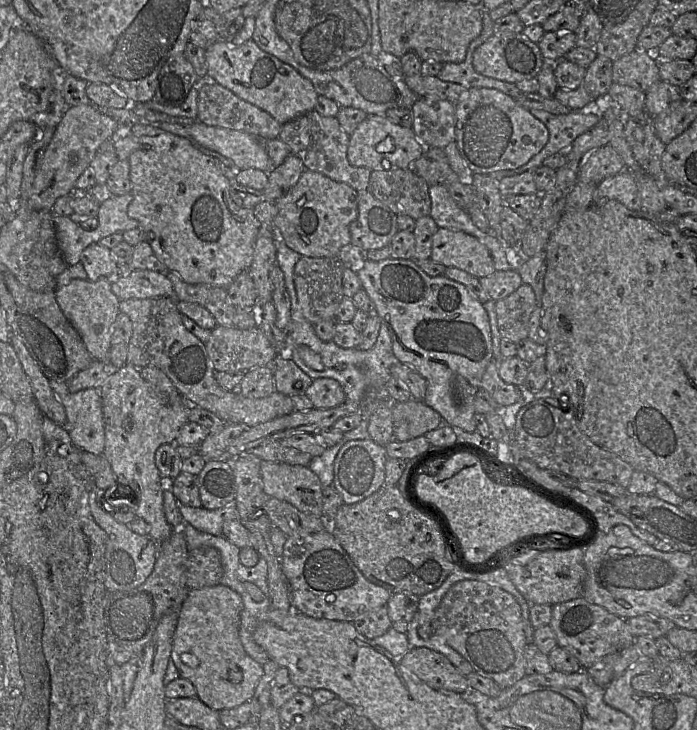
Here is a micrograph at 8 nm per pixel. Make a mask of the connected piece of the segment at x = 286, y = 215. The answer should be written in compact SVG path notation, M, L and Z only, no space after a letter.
M306 169L297 184L274 202L277 215L274 219L275 236L283 239L286 245L302 256L338 256L351 245L350 225L358 216L359 192L346 183L337 182L312 170Z

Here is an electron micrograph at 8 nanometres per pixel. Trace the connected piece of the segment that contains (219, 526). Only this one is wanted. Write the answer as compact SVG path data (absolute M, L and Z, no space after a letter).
M180 504L181 514L185 524L191 524L197 530L212 534L223 535L223 524L226 520L239 519L235 505L220 509L207 509Z

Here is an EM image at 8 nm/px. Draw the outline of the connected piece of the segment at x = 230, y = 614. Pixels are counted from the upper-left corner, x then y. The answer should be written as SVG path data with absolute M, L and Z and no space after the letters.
M222 584L190 590L180 609L171 659L180 676L193 683L200 700L218 711L252 700L256 686L264 673L263 665L250 657L242 645L239 635L242 610L241 595Z

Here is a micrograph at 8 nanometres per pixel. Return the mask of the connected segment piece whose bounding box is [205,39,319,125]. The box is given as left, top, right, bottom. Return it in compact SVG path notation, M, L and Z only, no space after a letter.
M253 40L240 45L215 42L205 50L207 76L239 98L266 111L285 124L314 110L319 94L313 84L292 66L263 51Z

